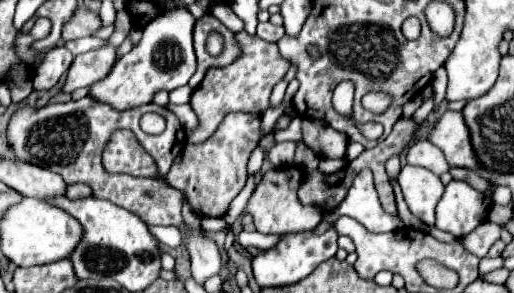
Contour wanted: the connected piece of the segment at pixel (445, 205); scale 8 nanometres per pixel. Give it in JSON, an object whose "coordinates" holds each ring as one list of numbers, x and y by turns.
{"coordinates":[[451,180,437,204,435,228,461,238,479,226,483,212,483,194,467,182]]}

